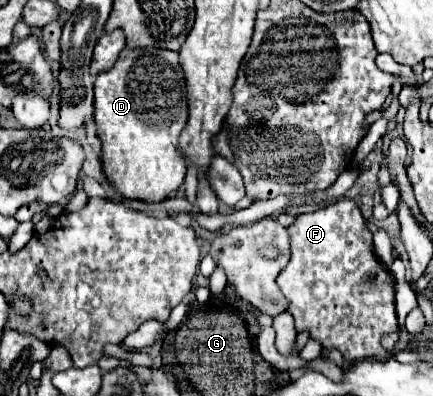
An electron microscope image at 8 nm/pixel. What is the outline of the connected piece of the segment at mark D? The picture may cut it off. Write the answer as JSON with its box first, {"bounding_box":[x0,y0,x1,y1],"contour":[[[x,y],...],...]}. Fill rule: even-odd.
{"bounding_box":[95,50,187,202],"contour":[[[123,50],[115,66],[101,72],[95,80],[95,122],[101,140],[103,172],[121,198],[163,202],[181,188],[185,180],[185,162],[177,150],[177,140],[187,124],[187,90],[177,52]]]}

